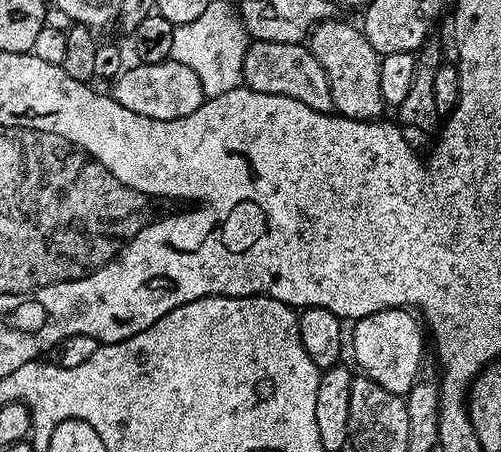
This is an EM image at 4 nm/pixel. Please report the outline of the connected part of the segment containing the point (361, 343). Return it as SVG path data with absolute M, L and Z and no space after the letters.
M384 309L358 318L353 329L353 357L364 376L373 379L392 394L406 396L420 369L425 335L418 318L406 309Z

